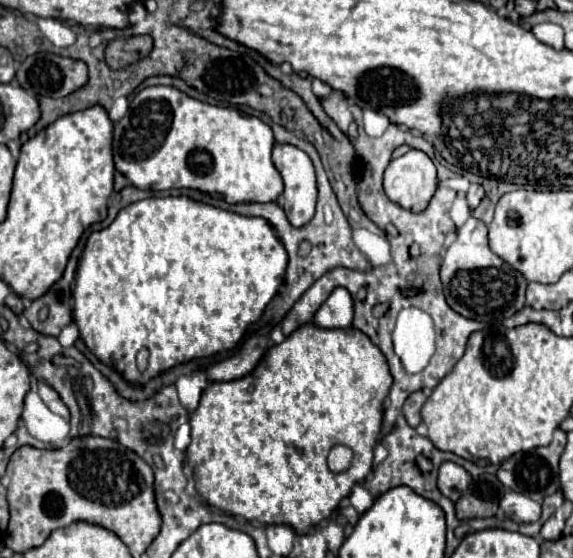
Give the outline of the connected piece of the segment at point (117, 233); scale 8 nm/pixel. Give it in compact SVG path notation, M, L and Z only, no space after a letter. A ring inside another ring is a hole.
M179 195L179 197L149 197L149 199L127 205L125 209L119 211L115 221L107 229L101 229L101 231L95 231L95 233L89 235L85 251L83 251L83 259L77 267L77 279L75 279L75 291L73 291L73 299L75 299L73 319L79 327L81 339L85 341L87 349L99 361L109 365L115 373L119 373L125 381L129 381L129 385L143 387L153 377L161 375L167 369L173 369L175 365L181 365L183 361L213 357L213 355L219 355L219 353L225 353L225 351L237 347L243 341L247 329L261 319L265 307L275 297L279 285L283 283L285 269L287 269L287 251L283 249L281 241L273 235L271 225L267 225L267 221L263 221L261 217L241 217L241 215L231 213L231 211L223 211L223 209L217 209L217 207L211 207L211 205L205 205L205 203L191 201L185 195ZM141 349L149 351L149 367L147 367L145 373L139 373L137 365L135 365L135 355Z

